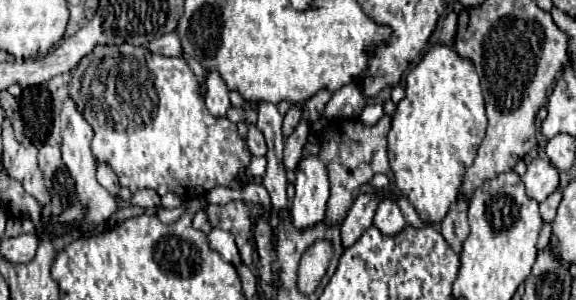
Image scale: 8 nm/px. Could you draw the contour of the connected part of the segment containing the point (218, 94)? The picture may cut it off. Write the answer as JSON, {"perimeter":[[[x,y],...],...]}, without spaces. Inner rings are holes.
{"perimeter":[[[205,71],[203,83],[205,83],[205,103],[209,113],[213,117],[223,117],[225,111],[231,107],[225,81],[221,79],[221,75],[217,75],[217,71]]]}

